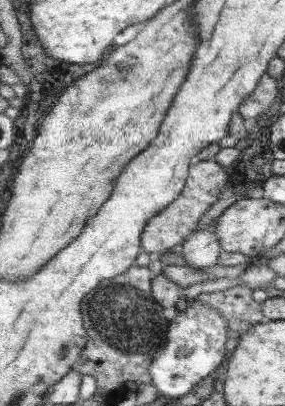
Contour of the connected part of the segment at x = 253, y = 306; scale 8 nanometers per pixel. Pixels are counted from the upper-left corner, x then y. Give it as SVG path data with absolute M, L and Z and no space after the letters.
M247 284L221 292L202 293L198 300L204 305L213 305L221 310L226 321L229 321L229 343L226 349L234 353L239 346L241 337L248 333L256 324L268 321L263 304L254 301L253 289Z

